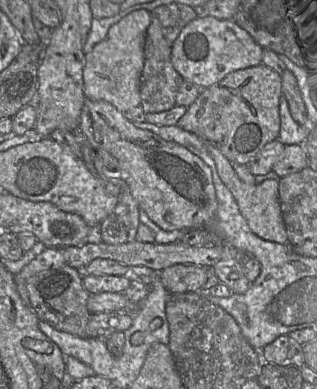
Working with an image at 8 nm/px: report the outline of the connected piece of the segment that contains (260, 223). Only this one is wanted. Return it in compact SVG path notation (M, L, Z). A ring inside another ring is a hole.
M204 141L204 144L216 164L221 180L233 194L240 212L246 218L252 231L264 240L274 241L280 244L288 243L287 231L279 200L279 180L267 179L256 184L245 183L240 180L232 162L218 147L208 141Z

